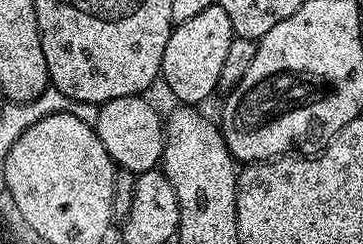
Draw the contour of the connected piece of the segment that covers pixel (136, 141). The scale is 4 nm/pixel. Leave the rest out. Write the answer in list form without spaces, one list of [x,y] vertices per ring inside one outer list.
[[[142,95],[116,97],[112,101],[101,104],[98,116],[92,125],[100,137],[104,149],[108,149],[110,160],[123,171],[141,173],[153,171],[162,162],[162,150],[166,133],[164,119],[152,104]]]

